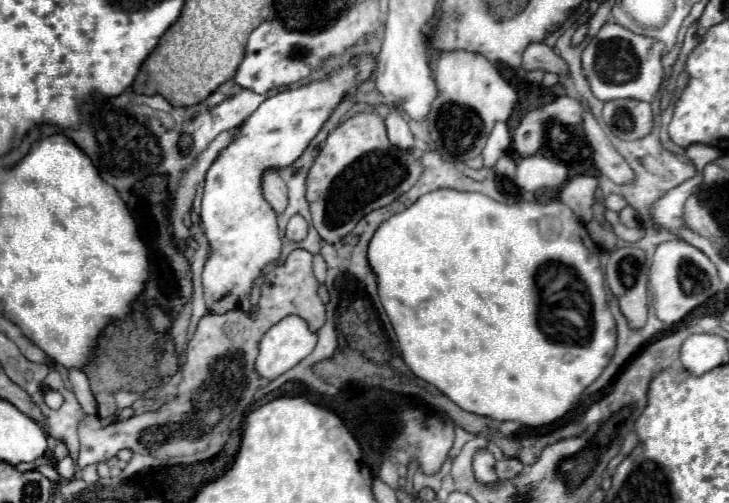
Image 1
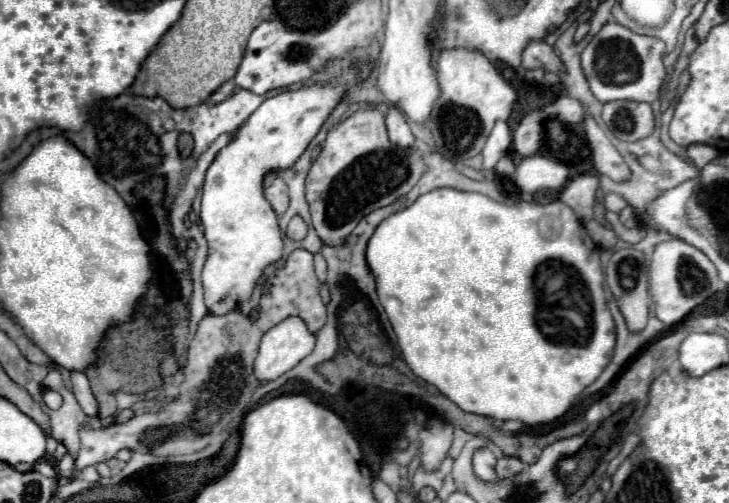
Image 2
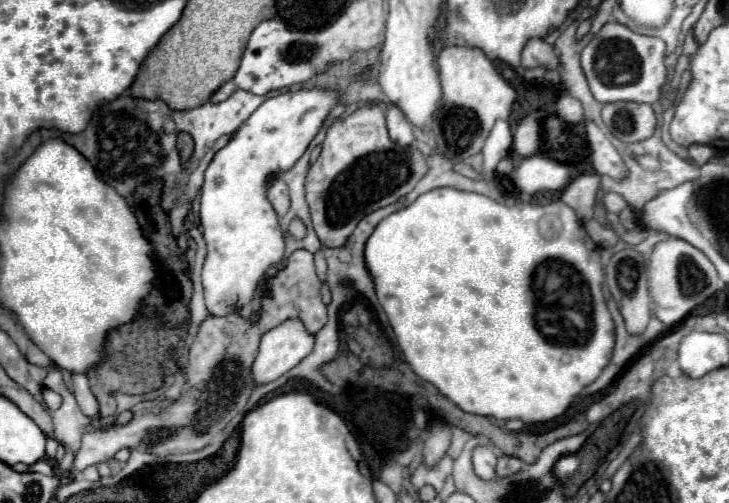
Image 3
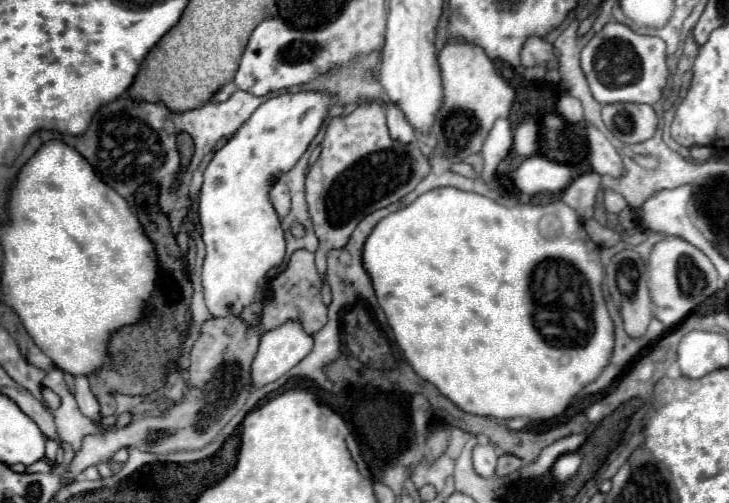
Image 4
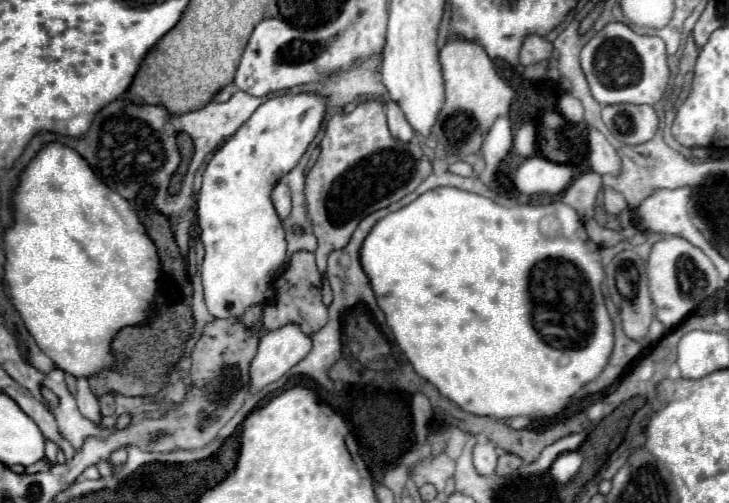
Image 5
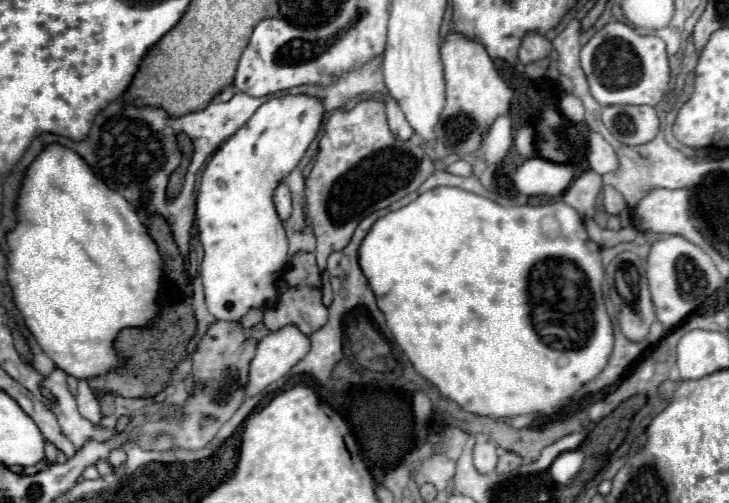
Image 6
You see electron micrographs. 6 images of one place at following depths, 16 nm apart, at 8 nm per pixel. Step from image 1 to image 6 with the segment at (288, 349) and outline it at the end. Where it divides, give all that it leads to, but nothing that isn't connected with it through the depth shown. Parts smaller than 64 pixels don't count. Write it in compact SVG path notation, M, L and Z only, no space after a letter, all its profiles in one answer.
M284 326L270 332L258 344L258 352L250 362L248 396L262 392L268 384L280 380L310 350L310 340L296 326Z

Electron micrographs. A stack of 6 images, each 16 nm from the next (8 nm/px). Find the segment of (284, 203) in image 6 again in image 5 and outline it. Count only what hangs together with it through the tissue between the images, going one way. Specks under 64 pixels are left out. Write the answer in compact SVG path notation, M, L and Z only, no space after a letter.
M282 180L272 188L272 204L280 218L286 218L290 214L290 190Z

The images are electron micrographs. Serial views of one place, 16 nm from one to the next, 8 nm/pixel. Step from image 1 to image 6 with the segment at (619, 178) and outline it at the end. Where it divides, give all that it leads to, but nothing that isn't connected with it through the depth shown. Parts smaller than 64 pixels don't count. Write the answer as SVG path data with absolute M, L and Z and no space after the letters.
M590 130L588 140L590 140L590 154L588 154L590 168L598 174L616 172L618 170L618 156L616 156L614 148L604 140L604 136Z

